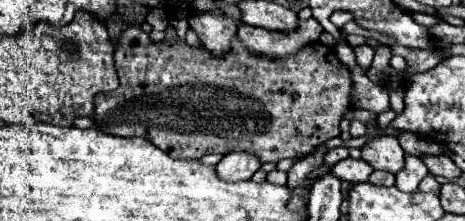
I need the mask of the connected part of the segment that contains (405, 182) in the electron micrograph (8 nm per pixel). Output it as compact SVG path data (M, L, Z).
M407 156L405 158L405 168L395 176L397 182L395 186L403 192L417 192L421 180L429 174L427 166L417 158L417 156Z

